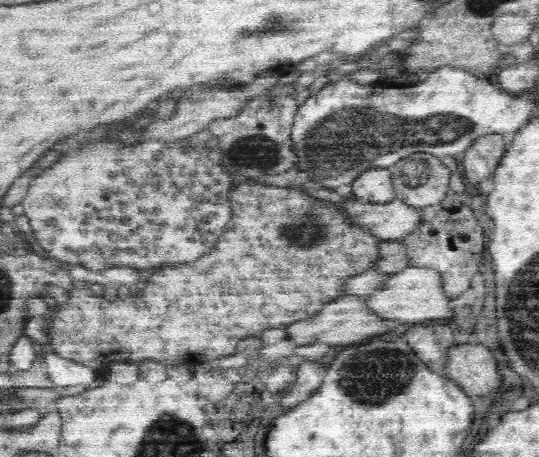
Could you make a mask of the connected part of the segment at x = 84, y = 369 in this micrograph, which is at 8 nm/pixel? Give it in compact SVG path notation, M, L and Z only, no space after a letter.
M56 349L52 355L48 355L47 367L48 373L46 375L54 377L54 381L48 379L48 382L53 385L58 383L54 386L59 388L70 388L78 383L89 385L95 383L102 375L100 369L80 363L80 361L72 361L72 359L60 355Z

